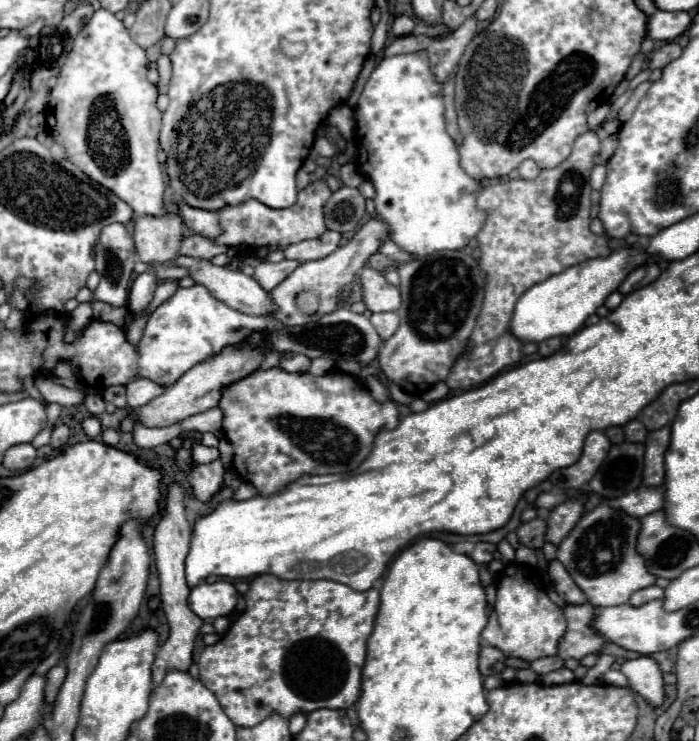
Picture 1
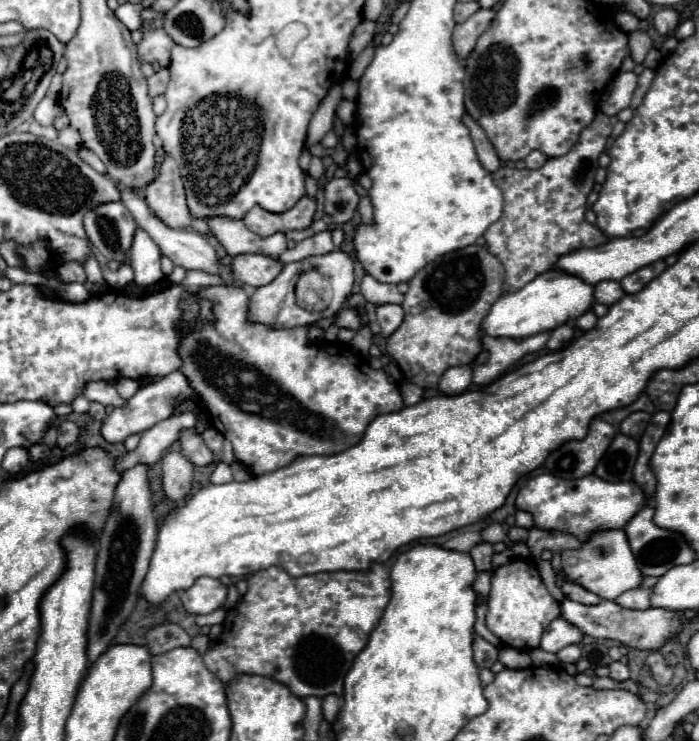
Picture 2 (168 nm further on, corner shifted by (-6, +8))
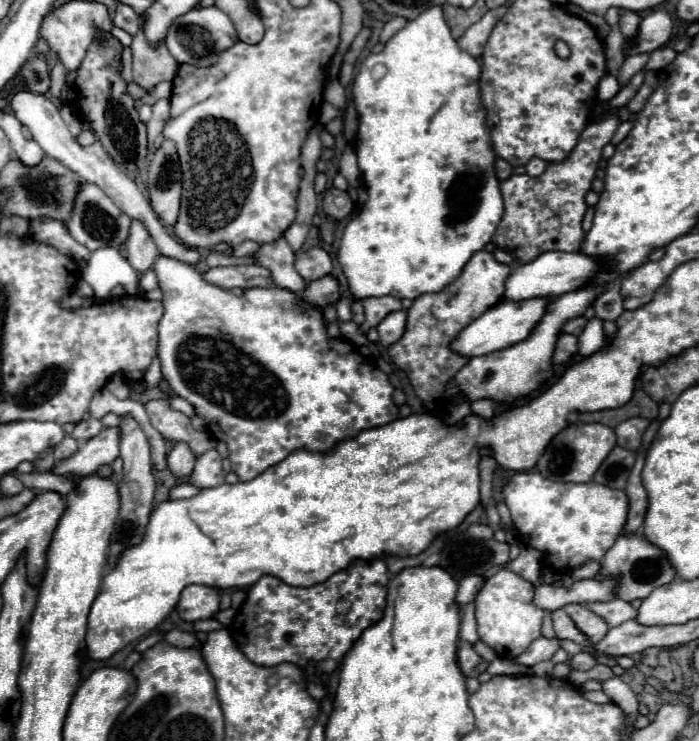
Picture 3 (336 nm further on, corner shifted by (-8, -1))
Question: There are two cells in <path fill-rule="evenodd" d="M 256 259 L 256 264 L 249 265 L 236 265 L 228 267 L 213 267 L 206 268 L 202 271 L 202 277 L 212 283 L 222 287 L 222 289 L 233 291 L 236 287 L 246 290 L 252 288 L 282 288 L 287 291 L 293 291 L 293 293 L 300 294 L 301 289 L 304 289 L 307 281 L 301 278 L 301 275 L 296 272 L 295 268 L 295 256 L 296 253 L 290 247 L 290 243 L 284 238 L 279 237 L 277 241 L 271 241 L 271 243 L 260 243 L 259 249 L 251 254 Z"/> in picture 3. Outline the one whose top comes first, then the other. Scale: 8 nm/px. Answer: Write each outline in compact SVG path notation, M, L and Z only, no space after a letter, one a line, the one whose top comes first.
M284 236L279 237L277 241L271 241L271 243L260 243L259 249L251 256L256 259L257 265L269 269L275 288L300 294L301 289L304 289L307 284L307 281L296 272L296 253Z
M257 264L206 268L202 271L202 277L212 285L231 291L236 287L243 290L274 287L269 269Z

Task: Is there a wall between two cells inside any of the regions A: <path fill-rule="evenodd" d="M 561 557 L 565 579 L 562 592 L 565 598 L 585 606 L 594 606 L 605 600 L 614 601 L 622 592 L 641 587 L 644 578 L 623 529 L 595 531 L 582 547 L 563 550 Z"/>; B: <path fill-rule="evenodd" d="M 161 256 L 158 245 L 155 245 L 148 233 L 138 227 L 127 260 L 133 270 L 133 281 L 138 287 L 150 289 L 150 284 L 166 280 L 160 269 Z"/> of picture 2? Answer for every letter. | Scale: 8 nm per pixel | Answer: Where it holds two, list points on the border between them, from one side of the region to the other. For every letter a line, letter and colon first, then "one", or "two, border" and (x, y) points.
A: two, border (565, 580), (568, 579), (576, 582), (595, 593), (602, 601)
B: one

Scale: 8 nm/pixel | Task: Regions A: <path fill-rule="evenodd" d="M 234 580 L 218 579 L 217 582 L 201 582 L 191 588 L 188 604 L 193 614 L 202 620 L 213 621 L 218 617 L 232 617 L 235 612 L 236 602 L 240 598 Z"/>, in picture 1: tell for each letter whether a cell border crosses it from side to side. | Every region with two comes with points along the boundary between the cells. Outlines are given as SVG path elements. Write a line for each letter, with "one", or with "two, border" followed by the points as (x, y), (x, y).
A: one

